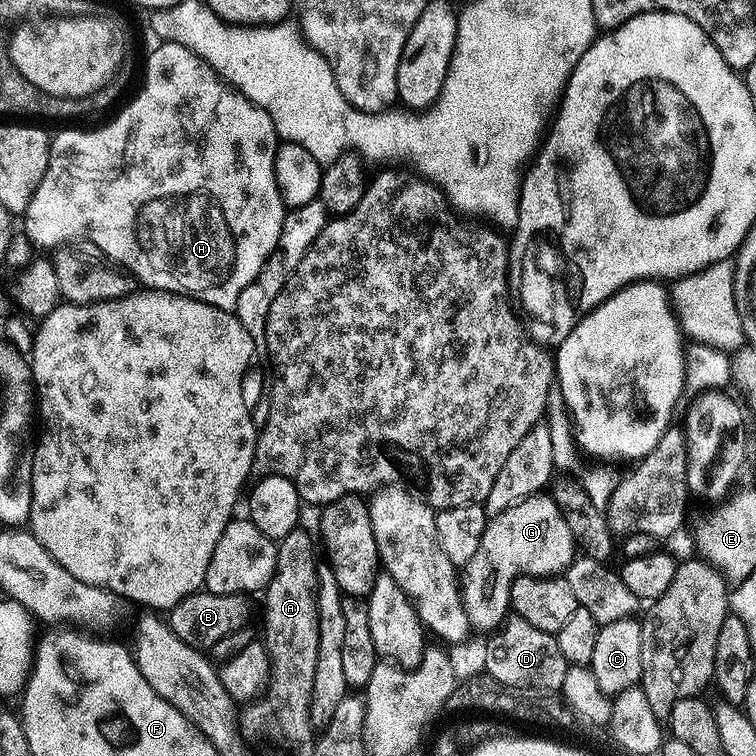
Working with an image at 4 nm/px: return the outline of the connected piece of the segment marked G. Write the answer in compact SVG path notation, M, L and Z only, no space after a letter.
M537 494L502 510L502 514L491 517L482 534L482 542L478 542L478 554L470 558L462 566L459 577L460 601L468 615L469 625L480 632L488 632L491 628L499 629L510 612L510 586L520 576L558 576L568 570L577 555L576 543L572 541L570 526L566 526L566 518L562 518L562 510L553 502L551 495Z

